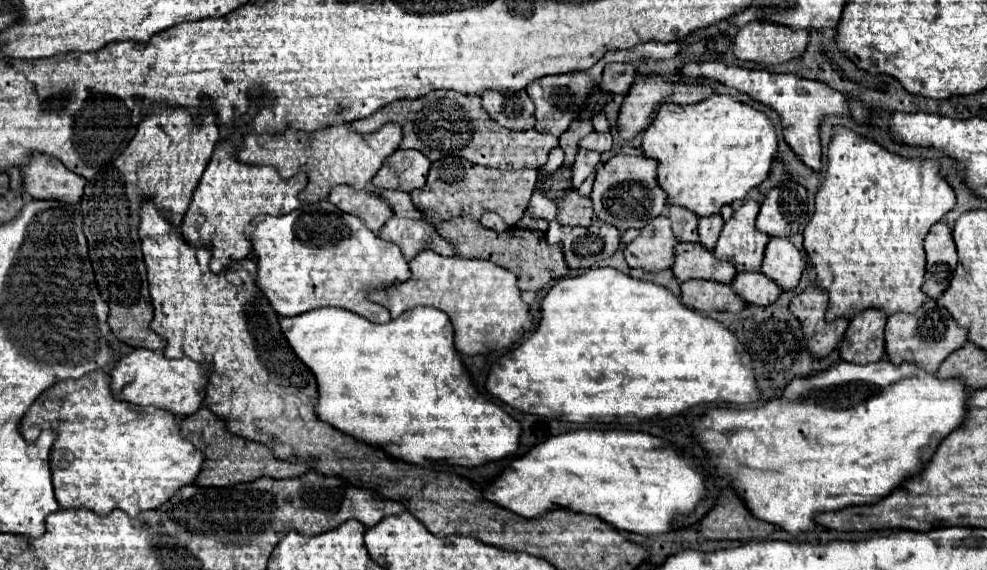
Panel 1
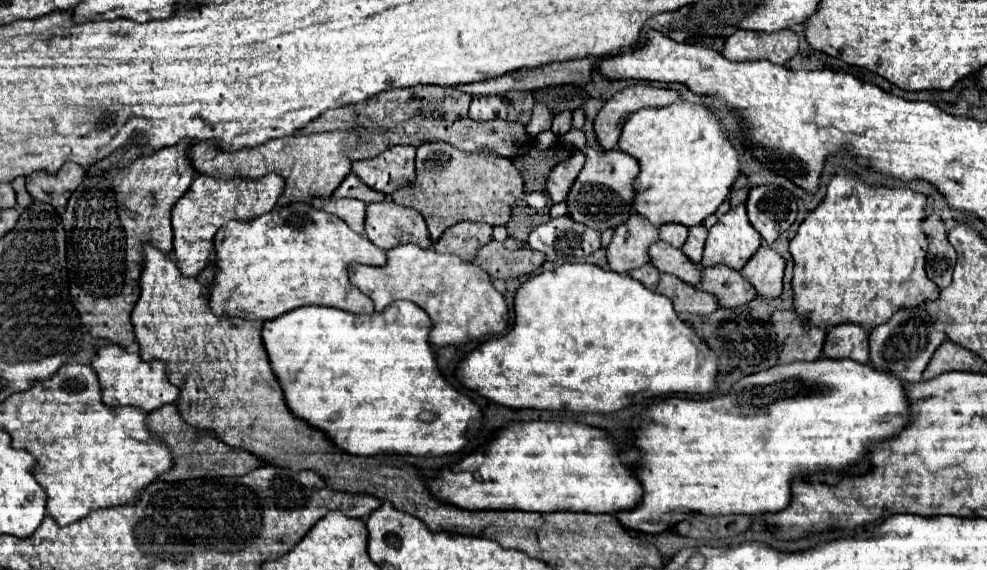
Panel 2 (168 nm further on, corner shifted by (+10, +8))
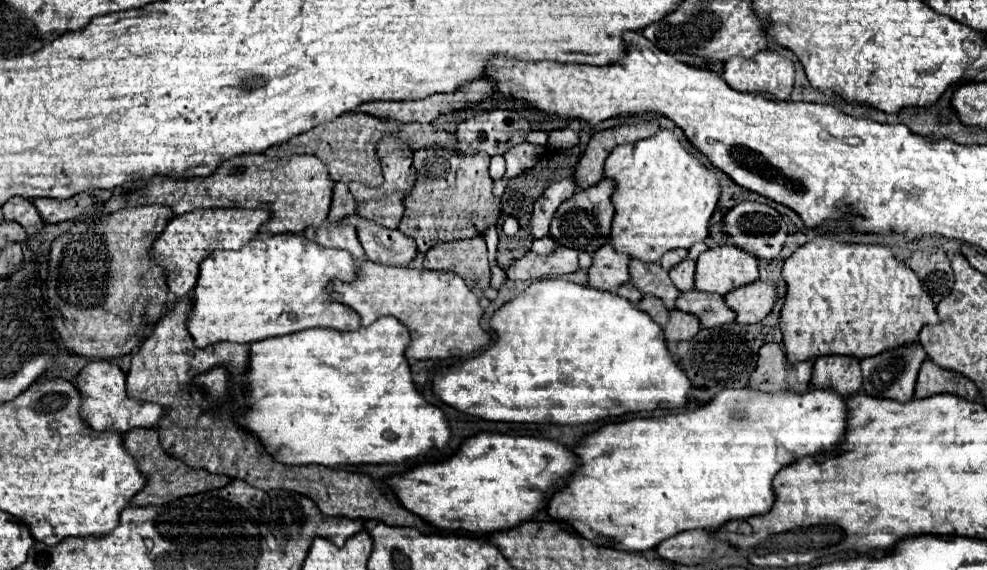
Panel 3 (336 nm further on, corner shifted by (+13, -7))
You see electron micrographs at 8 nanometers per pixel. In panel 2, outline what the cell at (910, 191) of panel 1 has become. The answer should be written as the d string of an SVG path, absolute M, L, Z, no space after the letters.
M836 167L828 181L824 199L816 209L808 211L798 233L790 241L790 253L794 257L794 309L800 315L808 315L808 325L822 329L826 325L850 321L874 329L902 307L918 307L926 299L936 299L940 289L926 277L924 271L928 249L928 241L922 231L924 217L926 195L914 193L908 187L874 185L844 167Z

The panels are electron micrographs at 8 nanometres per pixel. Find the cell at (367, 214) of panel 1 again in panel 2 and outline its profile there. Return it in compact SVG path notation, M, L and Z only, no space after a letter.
M314 199L314 205L326 213L332 213L346 221L356 233L364 233L364 217L366 217L366 203L358 199Z

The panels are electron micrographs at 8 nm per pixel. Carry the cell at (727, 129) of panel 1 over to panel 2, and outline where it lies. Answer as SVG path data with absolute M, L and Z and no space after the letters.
M676 101L666 107L648 107L630 115L626 121L618 147L636 157L640 163L640 193L636 195L634 209L636 213L648 217L650 223L682 223L686 227L702 223L708 215L712 215L722 201L728 197L730 187L740 177L740 159L736 149L732 147L726 131L722 127L720 109L712 109L706 105L696 105L688 101Z

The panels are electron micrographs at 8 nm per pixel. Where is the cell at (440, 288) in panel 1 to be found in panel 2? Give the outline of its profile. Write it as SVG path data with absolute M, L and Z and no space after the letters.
M398 245L390 249L384 267L364 267L350 265L348 275L352 285L356 285L364 295L368 295L376 307L382 311L386 305L408 299L420 305L432 319L434 327L430 331L430 343L460 345L476 341L488 335L502 335L508 327L508 305L502 293L492 285L490 275L474 263L462 261L452 253L438 253L434 249L420 249L416 245Z

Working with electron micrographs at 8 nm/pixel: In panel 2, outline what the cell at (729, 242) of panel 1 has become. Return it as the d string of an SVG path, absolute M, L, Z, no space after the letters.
M740 203L738 207L732 207L728 213L724 213L708 231L704 257L700 263L704 267L724 263L732 269L742 269L760 245L762 237L750 225L746 217L746 205Z

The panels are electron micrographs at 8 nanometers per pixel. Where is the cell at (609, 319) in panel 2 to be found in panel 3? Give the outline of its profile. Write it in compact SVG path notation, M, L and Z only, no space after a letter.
M561 278L537 280L517 298L497 308L489 324L497 340L487 350L435 374L433 394L459 412L491 422L587 424L629 412L681 408L687 402L689 380L669 356L661 328L615 292L579 286Z

